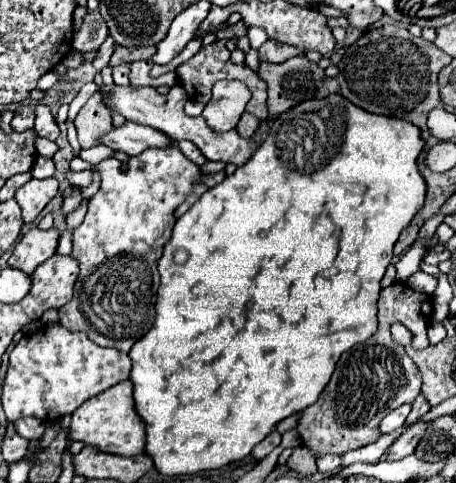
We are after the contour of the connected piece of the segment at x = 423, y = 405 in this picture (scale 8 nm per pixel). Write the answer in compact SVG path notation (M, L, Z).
M419 394L415 400L413 400L413 404L411 404L411 414L407 416L407 422L411 424L411 422L415 422L415 420L419 420L425 412L429 412L429 402L425 402L425 398Z

